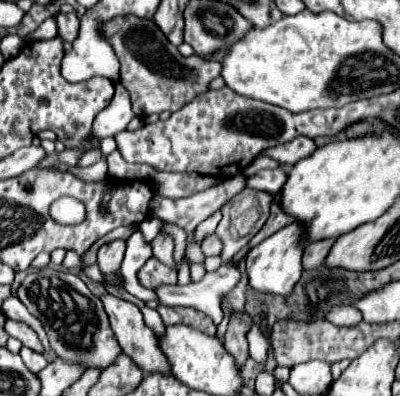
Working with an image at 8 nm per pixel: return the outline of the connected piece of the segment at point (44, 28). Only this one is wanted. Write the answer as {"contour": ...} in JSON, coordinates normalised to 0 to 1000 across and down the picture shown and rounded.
{"contour":[[[133,43],[115,48],[93,76],[73,83],[63,93],[63,106],[73,109],[78,101],[113,101],[128,98],[143,88],[143,63]]]}

